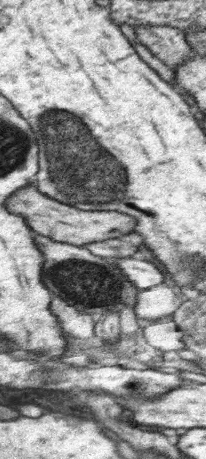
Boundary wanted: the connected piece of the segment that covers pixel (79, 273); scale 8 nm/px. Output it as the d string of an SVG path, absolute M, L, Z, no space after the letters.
M36 233L36 238L46 256L44 280L55 296L63 297L84 313L91 313L96 320L108 311L120 313L124 307L134 309L136 292L140 289L132 285L112 259L100 257L85 246L59 242L42 234Z

